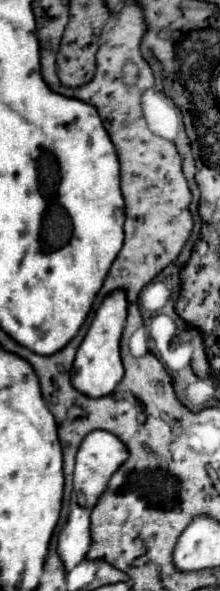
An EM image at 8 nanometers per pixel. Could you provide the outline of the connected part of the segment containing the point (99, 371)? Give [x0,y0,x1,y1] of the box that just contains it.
[72,292,126,398]

